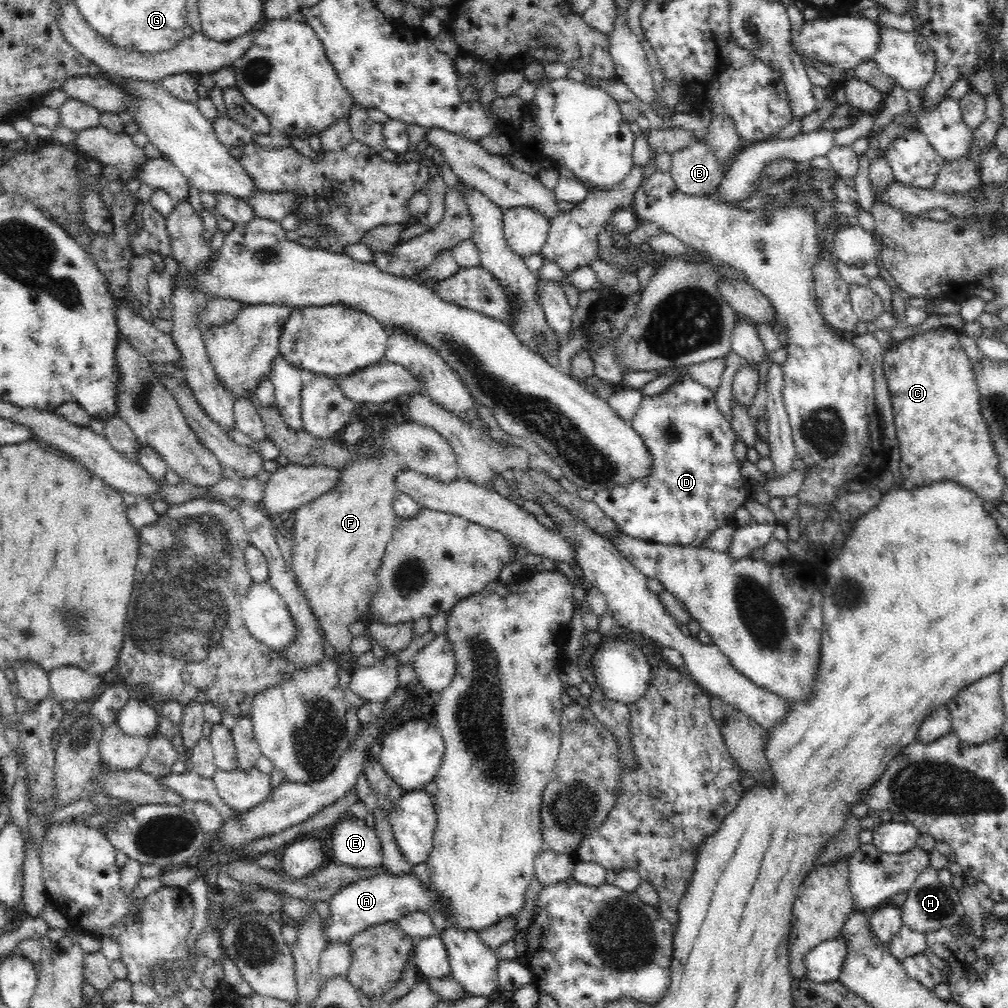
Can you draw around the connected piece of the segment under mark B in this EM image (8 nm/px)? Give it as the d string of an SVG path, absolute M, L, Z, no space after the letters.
M696 140L671 152L671 162L669 173L676 189L694 197L712 196L723 182L727 168L716 160L706 143Z

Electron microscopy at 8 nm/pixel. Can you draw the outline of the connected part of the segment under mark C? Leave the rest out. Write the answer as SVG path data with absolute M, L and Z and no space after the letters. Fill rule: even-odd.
M928 330L928 332L916 333L911 338L906 338L901 341L896 341L891 349L888 349L883 354L883 371L887 378L887 385L889 386L889 393L891 396L891 403L893 408L893 415L895 420L895 431L897 434L897 441L899 442L899 453L901 454L900 472L902 488L912 490L921 486L928 486L929 484L942 481L956 481L960 485L974 491L980 495L986 504L996 508L998 501L1002 496L1006 483L1004 477L998 473L999 457L994 449L992 437L990 437L990 429L986 425L986 419L980 413L980 393L978 393L978 383L976 383L976 376L974 376L974 369L972 369L973 360L964 351L964 347L960 345L960 335L954 332L943 332L942 330Z

